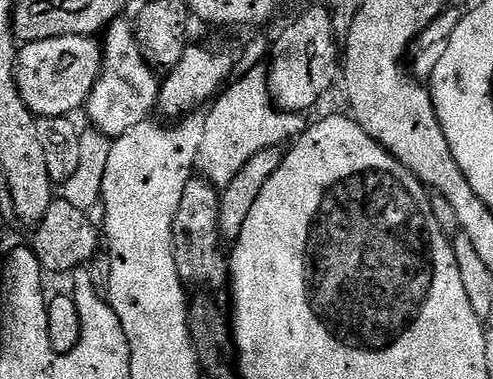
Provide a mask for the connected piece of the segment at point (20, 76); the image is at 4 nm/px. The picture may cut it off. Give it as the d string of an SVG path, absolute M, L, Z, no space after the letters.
M90 36L46 38L24 44L16 54L18 90L32 115L71 117L85 107L100 77L104 50L99 39Z

